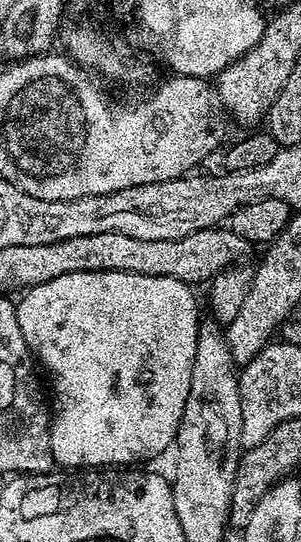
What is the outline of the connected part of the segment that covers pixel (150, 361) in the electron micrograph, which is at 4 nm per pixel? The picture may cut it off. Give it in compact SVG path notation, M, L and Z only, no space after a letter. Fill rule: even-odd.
M80 271L79 273L67 273L63 277L55 277L46 283L40 283L34 287L28 288L24 292L25 295L20 300L16 300L17 320L19 321L19 333L23 335L28 354L34 360L45 366L45 371L49 374L49 379L53 382L53 403L51 399L51 418L49 421L49 444L51 445L51 453L53 454L54 464L63 466L65 469L121 469L126 465L141 465L144 459L153 459L156 455L161 455L170 450L173 446L173 438L179 429L179 421L183 417L183 409L187 405L187 393L191 393L191 369L195 365L195 345L197 344L197 328L199 326L199 318L197 319L197 299L193 296L194 288L190 284L179 281L175 277L155 277L154 275L136 275L130 271Z

